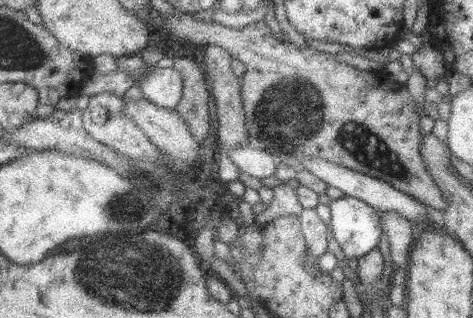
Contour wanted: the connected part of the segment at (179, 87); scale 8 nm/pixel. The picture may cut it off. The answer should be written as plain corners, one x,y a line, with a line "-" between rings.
155,67
140,82
143,97
164,109
175,110
183,95
184,79
174,67

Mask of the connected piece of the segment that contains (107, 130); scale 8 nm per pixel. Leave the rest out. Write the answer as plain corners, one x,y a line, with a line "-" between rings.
101,92
90,98
88,108
83,110
83,122
85,129
98,142
124,153
133,160
145,160
158,164
161,151
149,138
148,135
131,119
124,114
123,97
116,96
111,92

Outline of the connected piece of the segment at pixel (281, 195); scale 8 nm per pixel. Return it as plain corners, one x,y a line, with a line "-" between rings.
277,185
272,190
274,197
271,203
262,214
257,213
254,217
257,225
268,224
279,216
299,216
304,209
295,189
290,185

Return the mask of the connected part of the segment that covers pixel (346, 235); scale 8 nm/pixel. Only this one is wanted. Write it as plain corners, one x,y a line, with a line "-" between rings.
348,195
331,200
329,205
329,226
348,260
360,258
380,244
383,226
380,212
373,206

